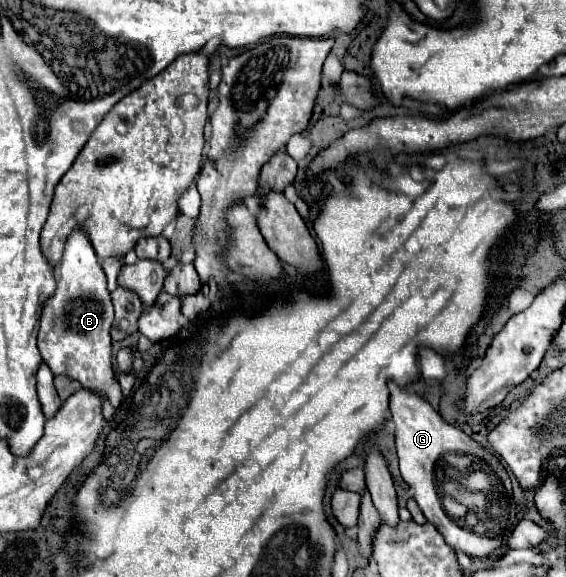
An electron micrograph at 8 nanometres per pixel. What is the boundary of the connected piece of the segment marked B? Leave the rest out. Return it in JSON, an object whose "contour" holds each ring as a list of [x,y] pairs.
{"contour":[[[76,226],[68,236],[64,256],[56,268],[58,286],[56,292],[44,302],[38,332],[42,360],[54,374],[68,374],[84,388],[104,396],[104,418],[112,424],[122,402],[120,384],[114,378],[110,360],[110,326],[114,322],[114,304],[110,290],[106,288],[106,274],[82,226]]]}

